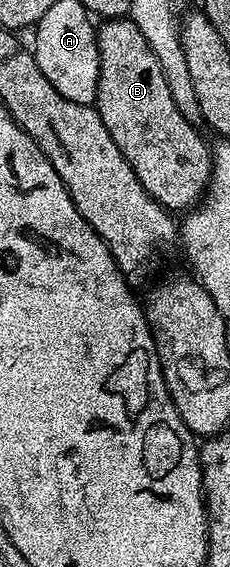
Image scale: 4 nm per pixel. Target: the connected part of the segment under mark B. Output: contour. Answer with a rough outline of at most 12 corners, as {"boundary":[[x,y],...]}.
{"boundary":[[130,17],[97,26],[93,103],[168,211],[202,199],[211,148]]}

